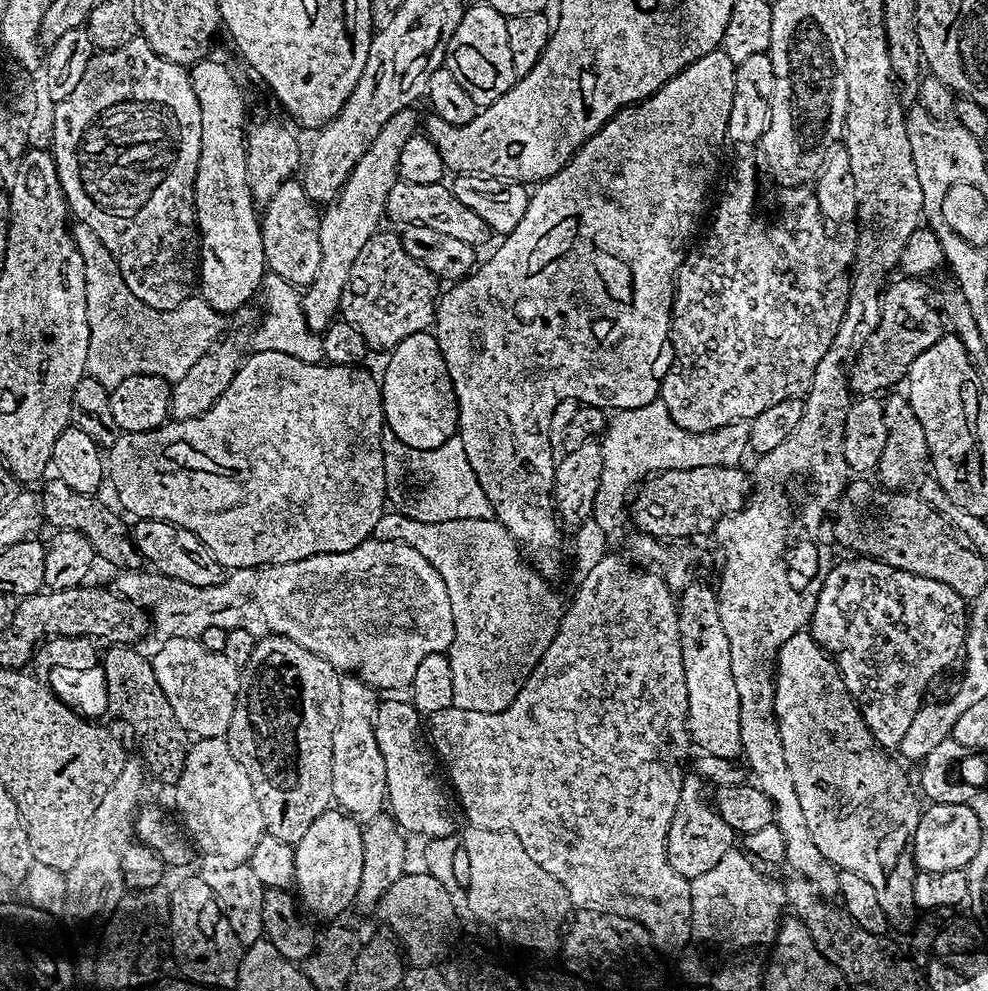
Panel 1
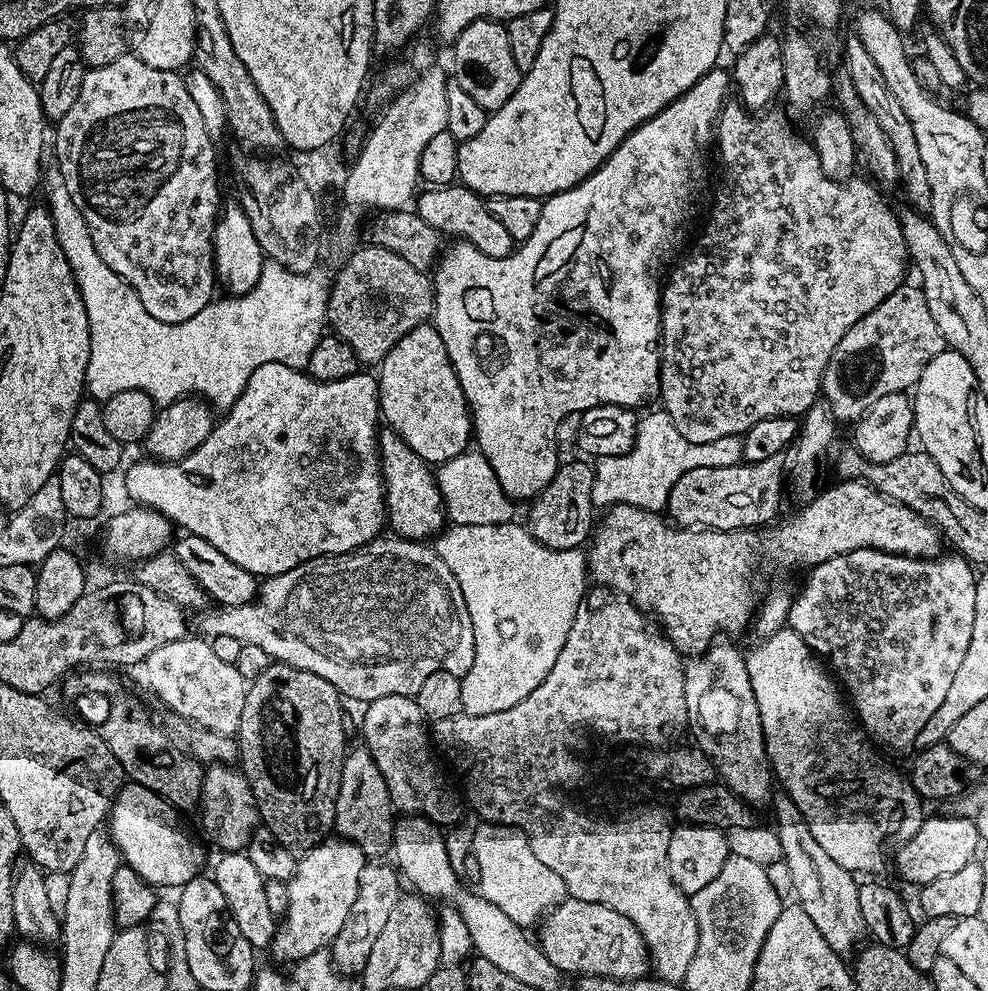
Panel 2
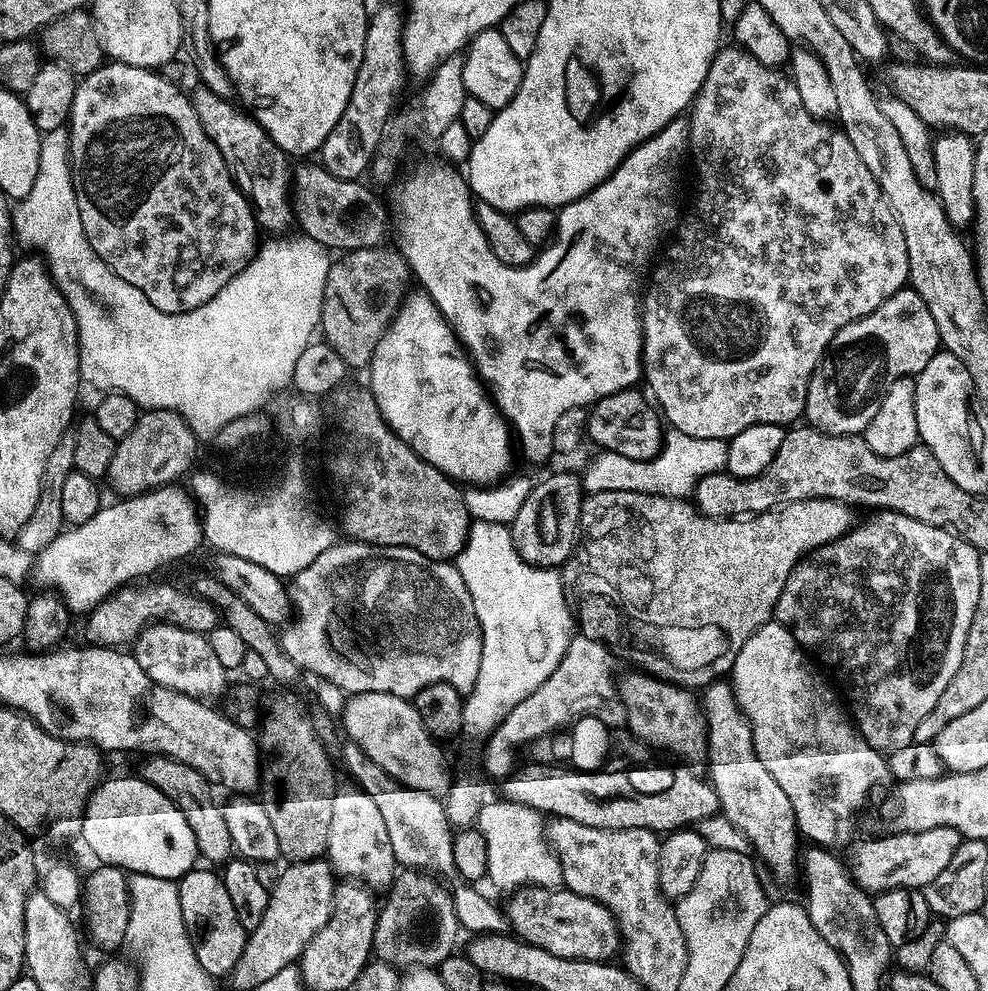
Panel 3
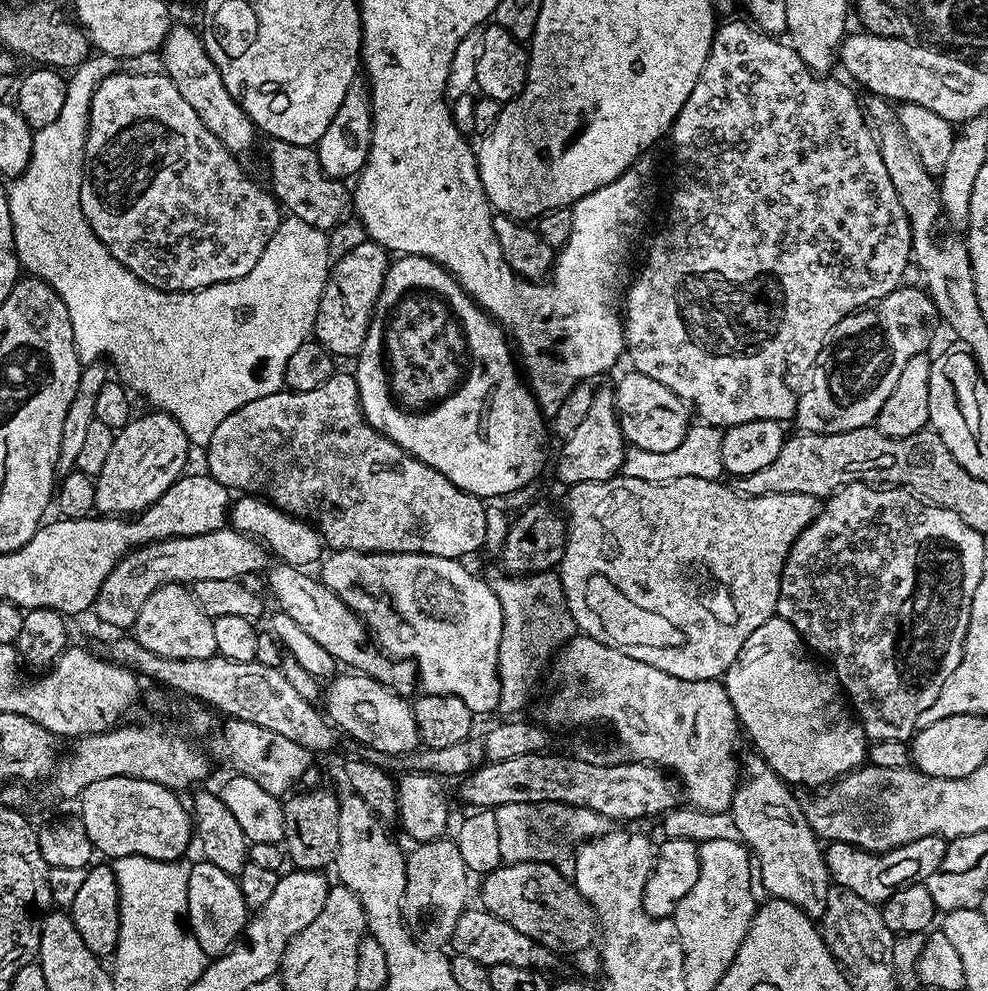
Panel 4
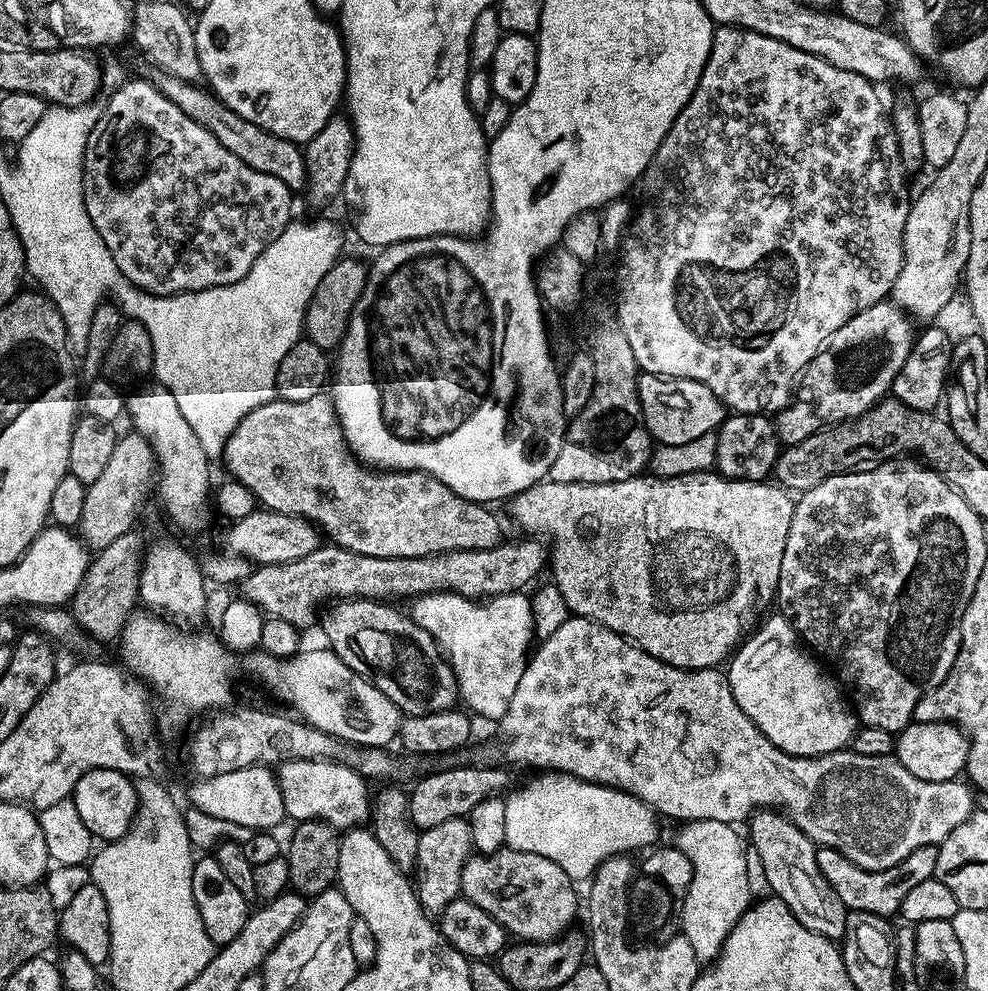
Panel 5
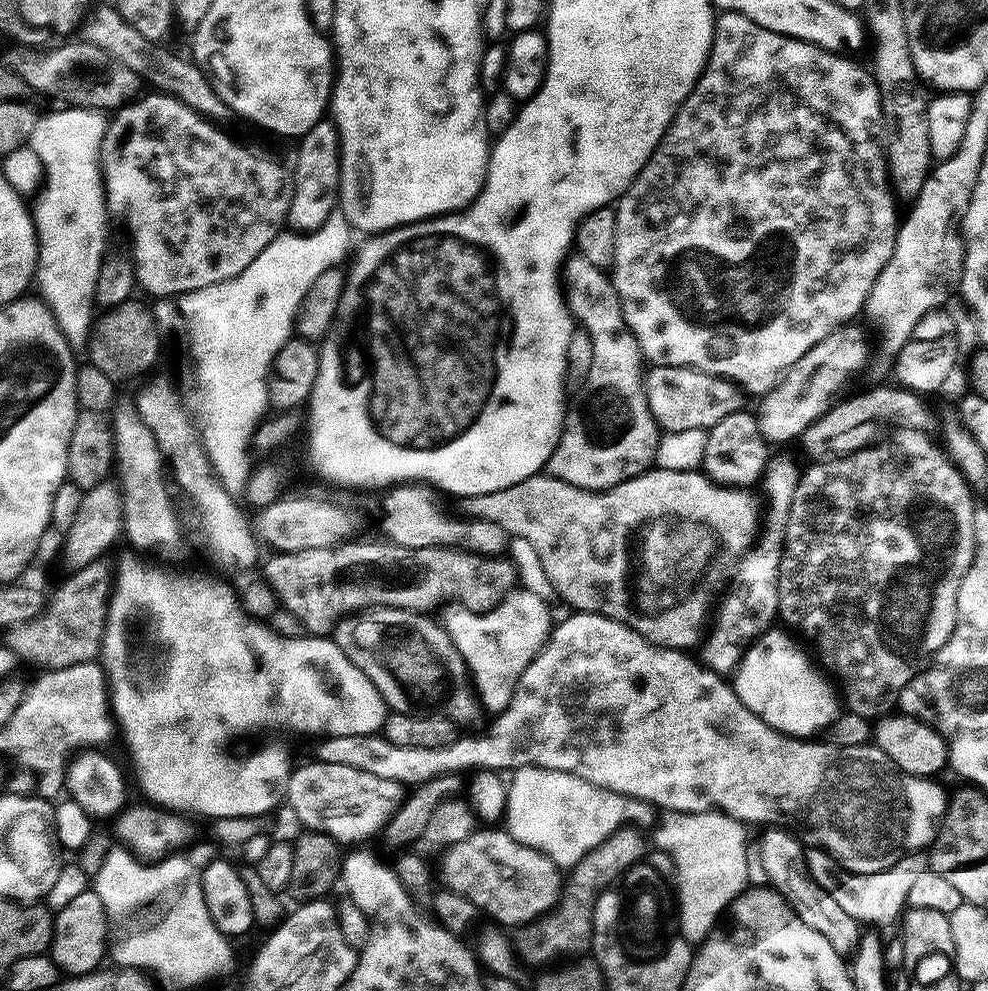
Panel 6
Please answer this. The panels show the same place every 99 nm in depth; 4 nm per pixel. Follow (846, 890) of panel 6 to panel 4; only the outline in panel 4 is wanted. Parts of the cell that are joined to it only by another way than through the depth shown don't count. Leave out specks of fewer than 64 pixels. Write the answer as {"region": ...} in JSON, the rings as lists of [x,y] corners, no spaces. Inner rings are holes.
{"region":[[[927,836],[898,846],[889,852],[867,852],[861,848],[855,848],[853,844],[834,840],[823,849],[823,854],[831,883],[837,889],[845,888],[853,891],[866,902],[880,906],[906,885],[927,882],[930,874],[938,870],[947,849],[948,840],[945,837]]]}

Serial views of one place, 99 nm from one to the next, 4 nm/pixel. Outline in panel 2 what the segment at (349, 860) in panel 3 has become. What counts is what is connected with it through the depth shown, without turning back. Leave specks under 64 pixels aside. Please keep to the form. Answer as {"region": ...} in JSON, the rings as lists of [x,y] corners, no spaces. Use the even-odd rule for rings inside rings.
{"region":[[[359,746],[347,753],[340,771],[340,789],[336,799],[335,831],[345,840],[359,845],[365,853],[371,854],[380,848],[393,835],[394,813],[388,781],[378,770],[371,752],[367,747]]]}

